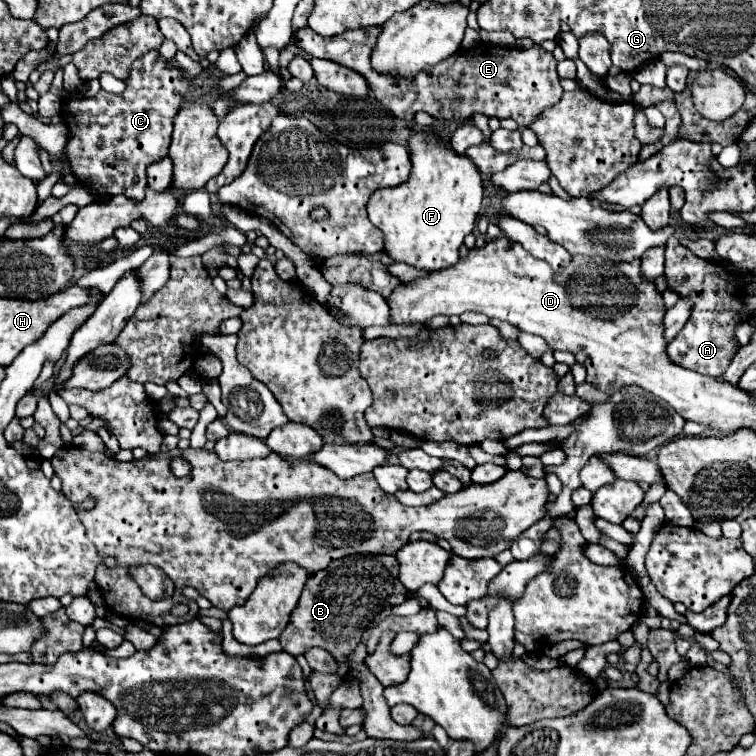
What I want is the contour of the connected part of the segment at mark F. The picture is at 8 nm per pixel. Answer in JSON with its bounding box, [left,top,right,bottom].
[368,134,482,272]

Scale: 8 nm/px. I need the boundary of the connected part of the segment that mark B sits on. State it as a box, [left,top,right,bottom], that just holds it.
[280,554,408,708]

